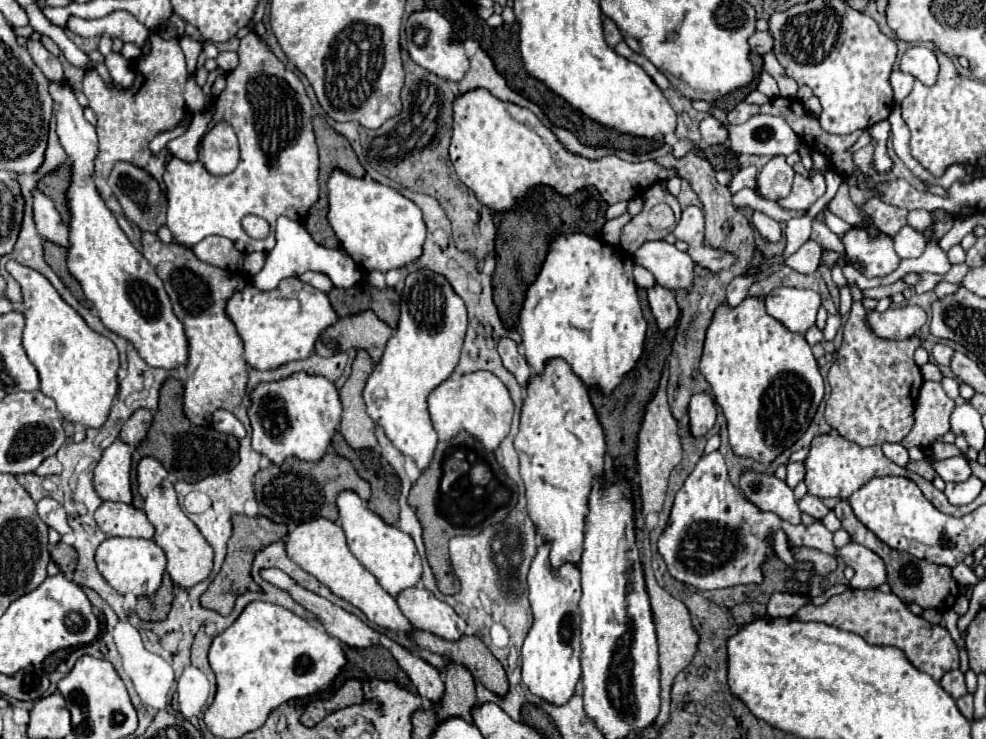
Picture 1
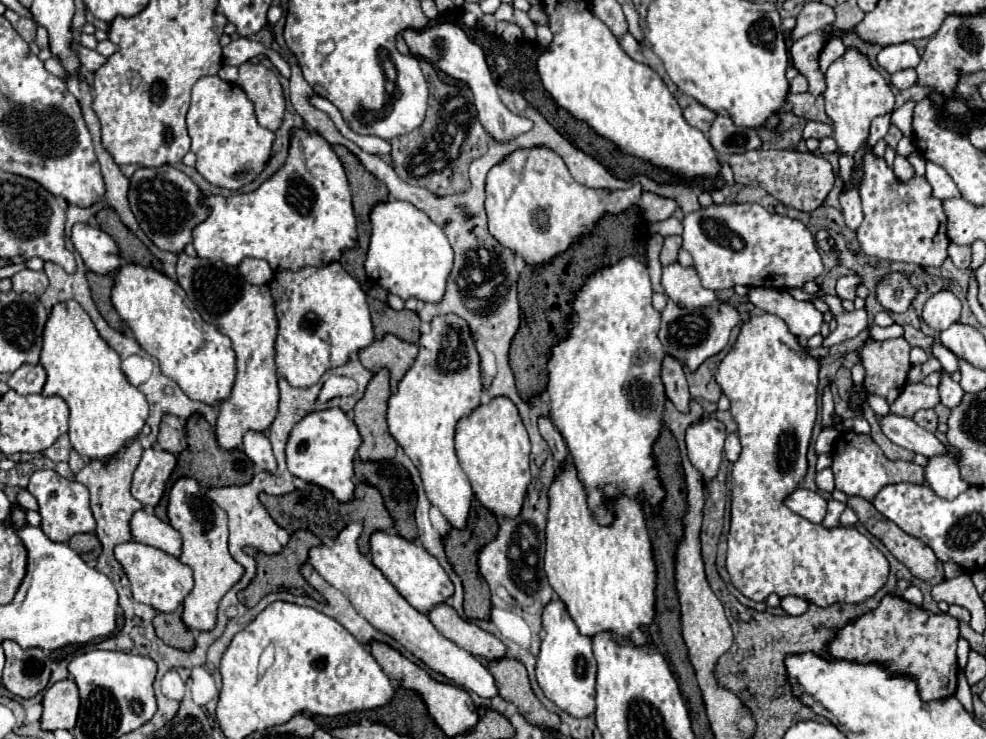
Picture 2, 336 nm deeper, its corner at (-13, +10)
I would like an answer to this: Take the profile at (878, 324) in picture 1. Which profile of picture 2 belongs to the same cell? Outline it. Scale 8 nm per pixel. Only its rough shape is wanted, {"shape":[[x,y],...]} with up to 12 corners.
{"shape":[[952,291],[924,303],[922,321],[944,331],[960,319],[960,299]]}

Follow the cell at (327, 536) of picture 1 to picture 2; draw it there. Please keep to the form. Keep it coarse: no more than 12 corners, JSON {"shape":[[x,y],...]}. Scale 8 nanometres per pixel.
{"shape":[[362,521],[310,549],[310,565],[378,631],[488,699],[480,659],[446,639],[358,551]]}

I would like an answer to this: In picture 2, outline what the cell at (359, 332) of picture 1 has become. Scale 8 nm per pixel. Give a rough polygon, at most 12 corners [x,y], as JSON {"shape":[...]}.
{"shape":[[396,335],[360,349],[358,359],[372,373],[388,367],[392,391],[412,365],[416,343]]}

